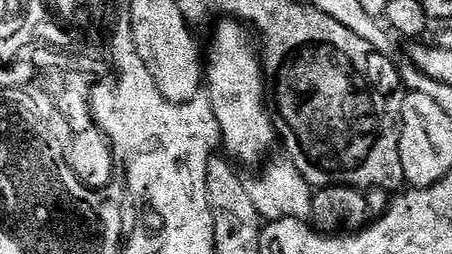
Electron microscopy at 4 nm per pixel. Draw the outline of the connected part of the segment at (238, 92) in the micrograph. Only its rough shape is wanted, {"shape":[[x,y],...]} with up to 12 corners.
{"shape":[[251,28],[213,31],[204,79],[225,154],[265,164],[276,147]]}

